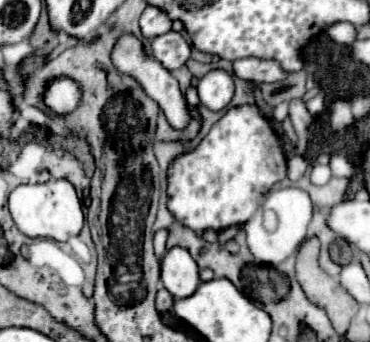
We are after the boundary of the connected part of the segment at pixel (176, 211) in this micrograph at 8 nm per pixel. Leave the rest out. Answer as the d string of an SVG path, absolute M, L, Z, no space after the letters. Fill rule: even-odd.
M242 105L238 109L228 109L218 123L212 125L210 133L202 139L194 151L178 157L168 169L168 209L172 215L194 233L204 229L222 231L230 225L244 225L258 211L262 197L286 177L286 157L282 143L272 123L262 115L258 105Z

